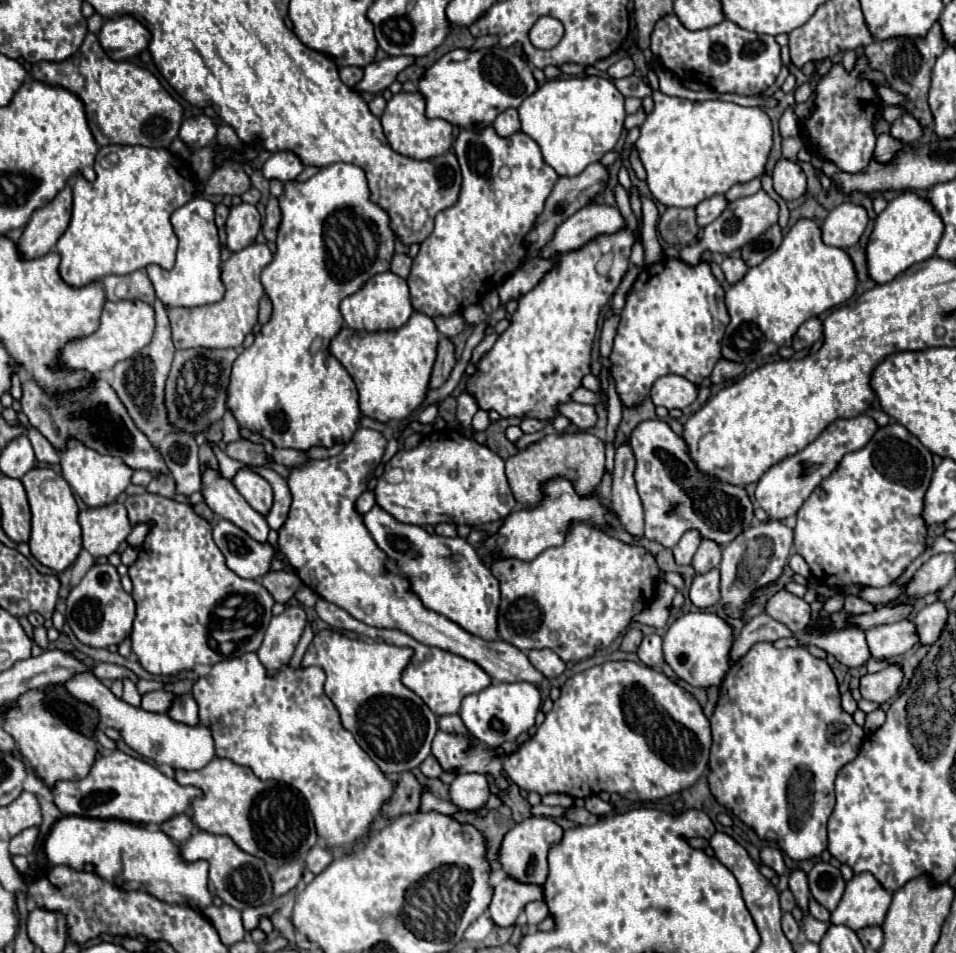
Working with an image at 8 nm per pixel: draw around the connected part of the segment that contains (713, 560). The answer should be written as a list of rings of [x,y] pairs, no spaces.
[[[702,539],[694,559],[692,559],[692,567],[698,575],[704,575],[706,571],[718,567],[720,563],[720,557],[722,557],[722,549],[714,543],[714,541],[708,541],[708,539]]]

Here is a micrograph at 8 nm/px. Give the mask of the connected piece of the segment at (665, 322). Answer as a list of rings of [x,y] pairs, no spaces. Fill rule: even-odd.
[[[662,259],[642,269],[622,309],[614,337],[610,373],[626,405],[640,403],[658,377],[680,375],[694,385],[710,377],[720,359],[720,345],[728,325],[724,289],[708,263],[686,265],[680,259]]]

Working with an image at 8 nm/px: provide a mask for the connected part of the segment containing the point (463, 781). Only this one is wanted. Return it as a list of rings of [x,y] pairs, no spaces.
[[[478,773],[456,775],[450,785],[450,801],[464,811],[480,809],[488,801],[488,797],[488,779]]]

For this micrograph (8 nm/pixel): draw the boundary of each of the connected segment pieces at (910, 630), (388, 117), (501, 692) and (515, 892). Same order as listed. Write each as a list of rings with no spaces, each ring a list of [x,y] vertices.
[[[898,621],[866,629],[866,641],[872,657],[884,661],[910,651],[918,643],[918,637],[910,621]]]
[[[404,91],[394,95],[388,101],[380,117],[380,123],[390,147],[396,153],[412,157],[412,159],[430,159],[430,157],[446,153],[452,147],[452,125],[446,123],[444,119],[428,119],[424,115],[424,105],[426,101],[422,93],[404,93]]]
[[[492,683],[480,693],[468,695],[462,701],[460,717],[472,737],[478,741],[500,747],[506,741],[514,741],[520,733],[528,731],[540,709],[540,691],[534,683]]]
[[[506,877],[494,887],[488,915],[494,921],[494,925],[510,927],[516,923],[518,915],[524,911],[524,905],[536,899],[542,899],[542,887],[524,885]]]

